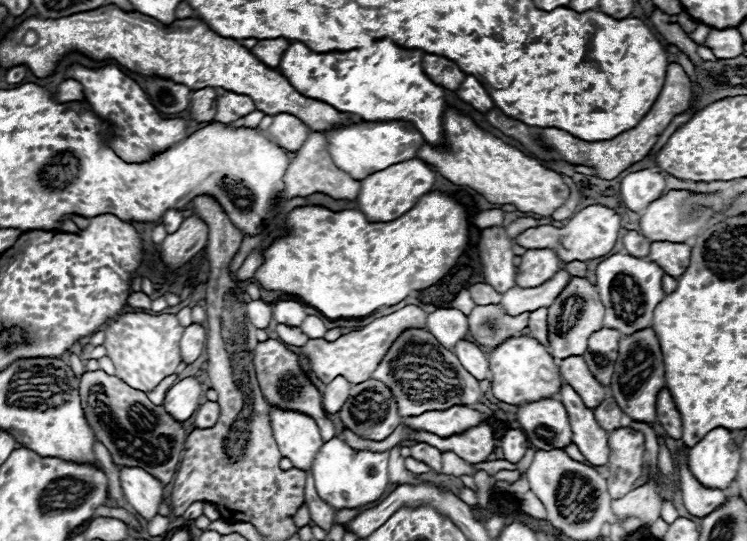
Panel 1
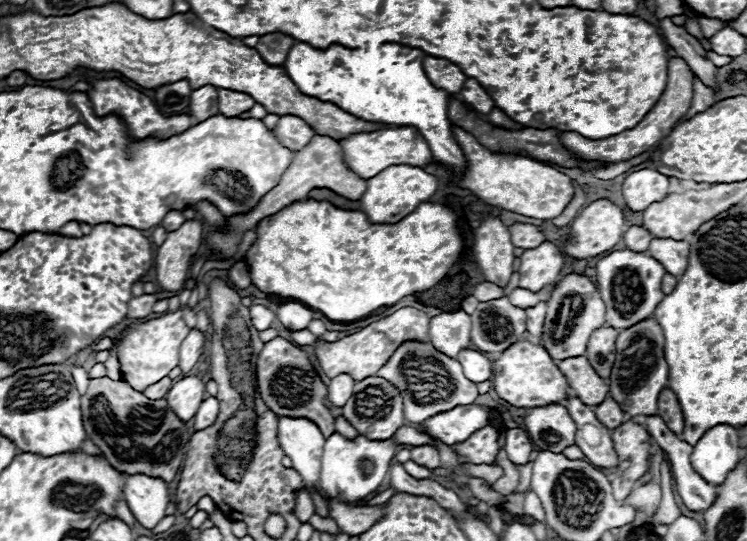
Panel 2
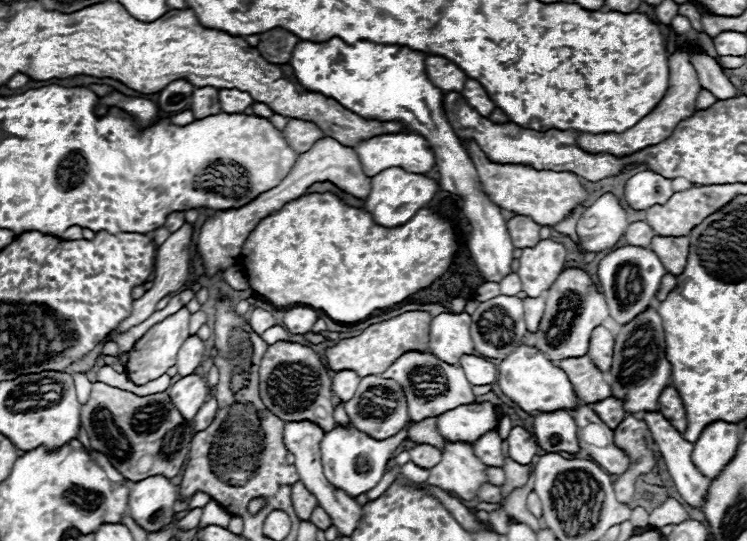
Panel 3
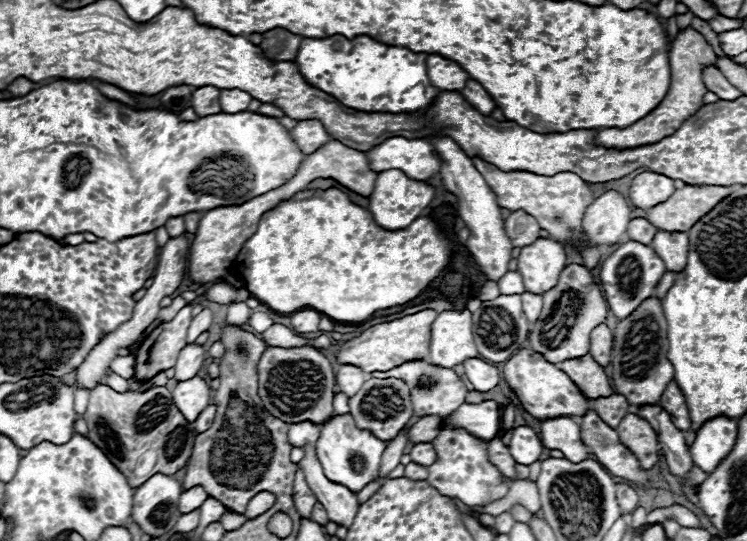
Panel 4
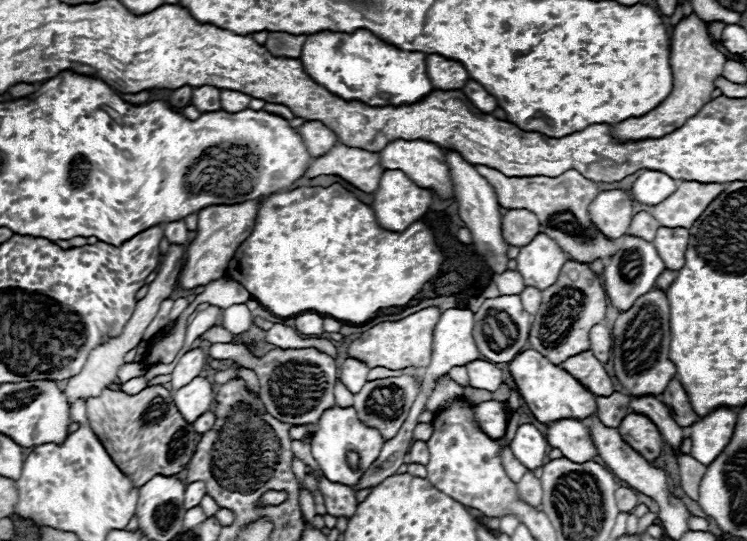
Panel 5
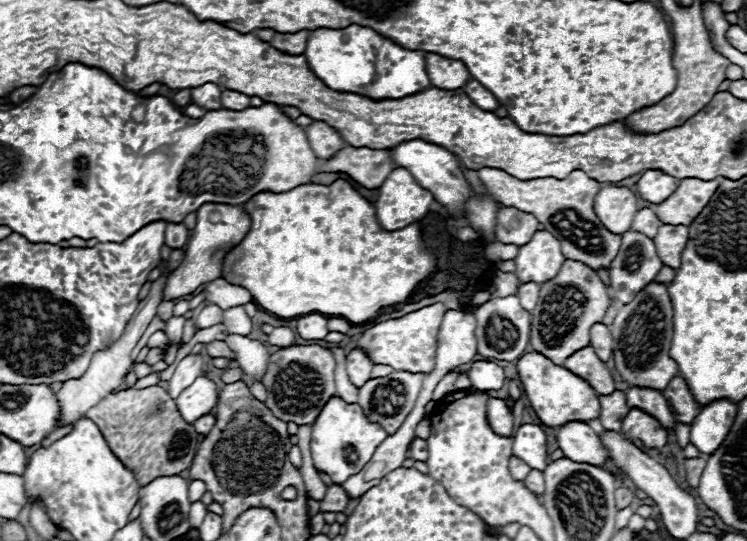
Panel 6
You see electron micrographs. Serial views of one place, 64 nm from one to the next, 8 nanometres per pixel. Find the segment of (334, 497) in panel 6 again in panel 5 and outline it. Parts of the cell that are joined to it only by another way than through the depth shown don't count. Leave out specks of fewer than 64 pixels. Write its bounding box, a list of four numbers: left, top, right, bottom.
[320,478,356,518]

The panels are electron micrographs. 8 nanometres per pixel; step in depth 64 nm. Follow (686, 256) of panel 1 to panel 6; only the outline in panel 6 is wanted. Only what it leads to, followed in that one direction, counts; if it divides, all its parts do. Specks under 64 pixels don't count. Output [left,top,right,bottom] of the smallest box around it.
[654,224,688,268]

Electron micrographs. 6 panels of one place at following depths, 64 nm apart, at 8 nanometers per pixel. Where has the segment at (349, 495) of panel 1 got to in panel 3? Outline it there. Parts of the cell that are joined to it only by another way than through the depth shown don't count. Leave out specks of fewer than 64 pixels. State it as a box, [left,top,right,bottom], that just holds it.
[320,422,412,496]

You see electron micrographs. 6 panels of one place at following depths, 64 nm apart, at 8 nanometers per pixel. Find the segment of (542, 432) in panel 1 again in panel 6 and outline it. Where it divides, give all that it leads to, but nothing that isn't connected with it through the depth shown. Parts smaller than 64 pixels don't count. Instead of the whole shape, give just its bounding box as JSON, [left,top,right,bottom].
[556,422,610,468]

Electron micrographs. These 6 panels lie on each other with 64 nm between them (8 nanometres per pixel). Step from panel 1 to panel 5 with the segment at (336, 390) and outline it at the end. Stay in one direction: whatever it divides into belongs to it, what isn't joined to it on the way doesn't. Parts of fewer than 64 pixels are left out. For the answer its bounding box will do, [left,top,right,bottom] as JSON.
[338,358,370,394]

